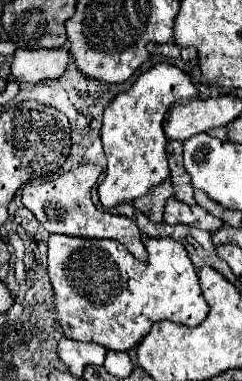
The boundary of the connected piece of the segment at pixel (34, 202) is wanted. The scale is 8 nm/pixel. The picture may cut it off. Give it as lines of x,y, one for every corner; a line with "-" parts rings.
87,163
79,165
55,181
47,181
41,185
25,185
23,187
23,205
39,219
39,223
49,233
63,233
73,237
87,237
87,239
115,239
123,243
131,255
139,261
147,261
147,251
143,247
141,231
139,227
121,215
111,215
107,211
101,211
91,201
91,187
97,183
101,175
99,163

